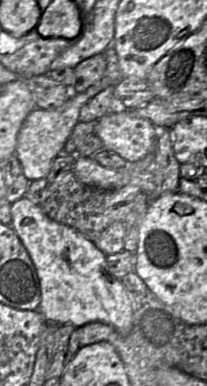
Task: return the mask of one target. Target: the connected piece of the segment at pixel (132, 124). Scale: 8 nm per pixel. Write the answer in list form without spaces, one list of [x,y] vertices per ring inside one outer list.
[[[133,109],[103,115],[97,120],[93,134],[101,139],[105,150],[117,153],[130,163],[142,160],[156,149],[157,128],[148,119],[137,116]]]

